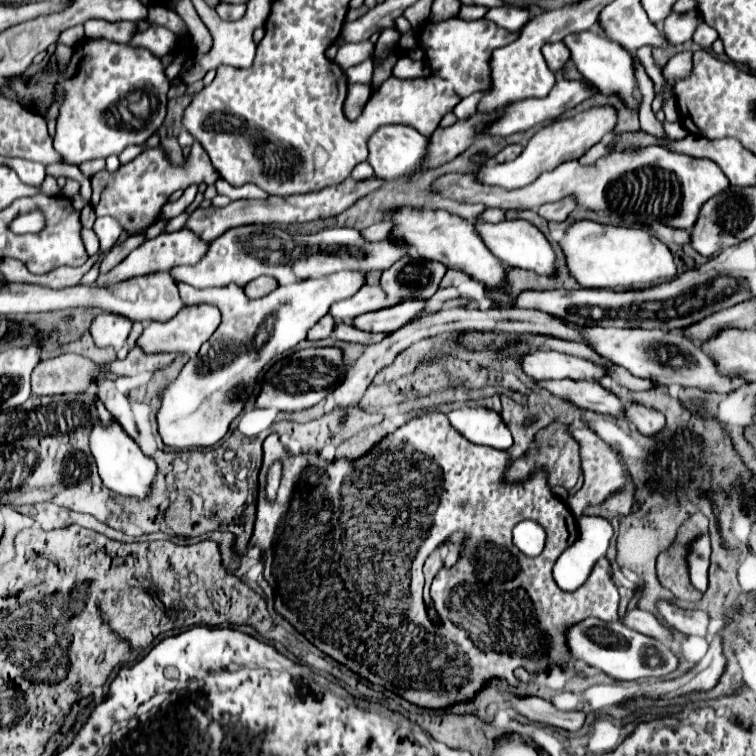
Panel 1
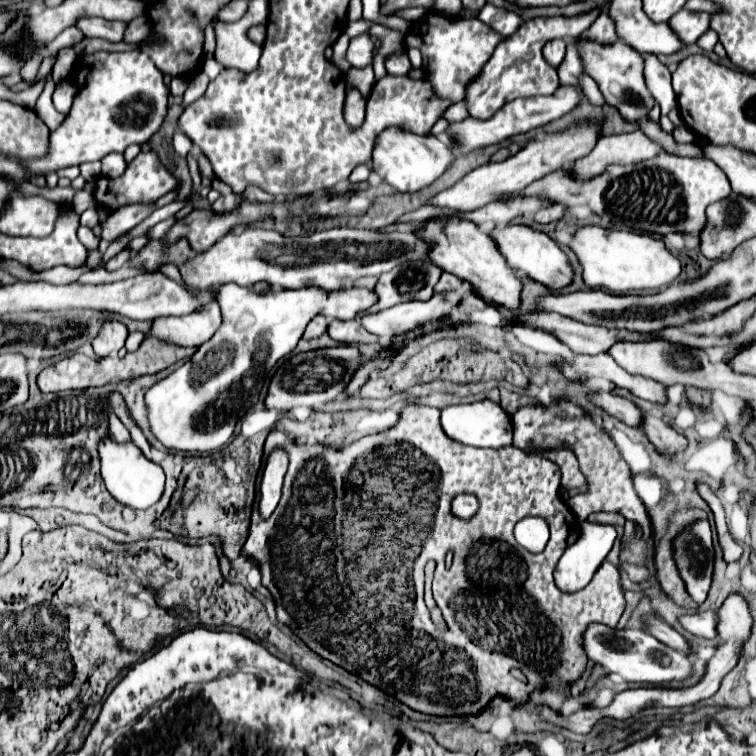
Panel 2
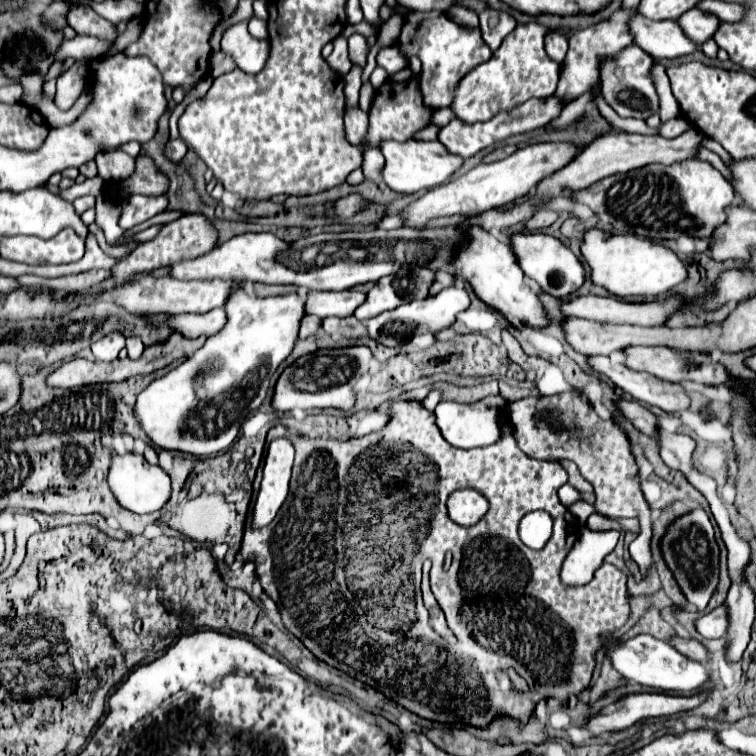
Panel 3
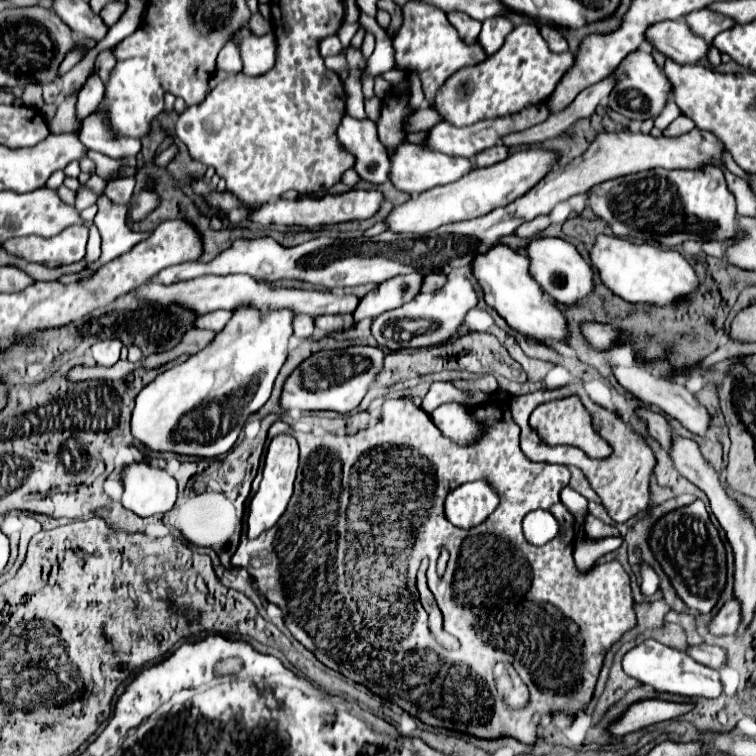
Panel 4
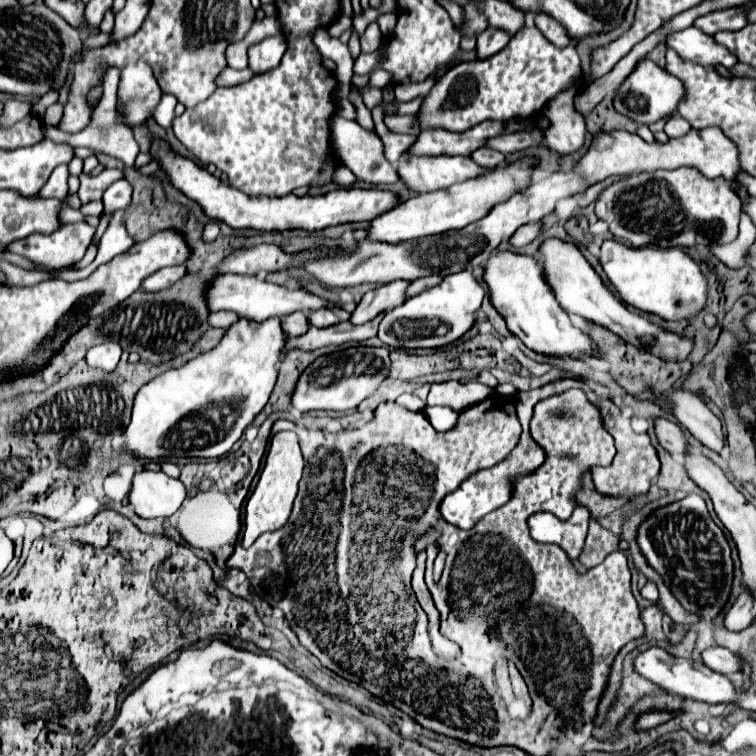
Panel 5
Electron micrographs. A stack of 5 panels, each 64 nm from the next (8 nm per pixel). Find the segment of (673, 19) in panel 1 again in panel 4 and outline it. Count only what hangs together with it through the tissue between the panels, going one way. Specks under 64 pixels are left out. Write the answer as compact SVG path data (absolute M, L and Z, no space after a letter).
M708 8L688 12L684 16L684 20L686 20L688 28L692 28L692 32L696 32L696 36L704 36L704 40L708 40L708 42L712 42L718 32L728 30L728 28L732 28L736 24L728 16L722 16L718 12L708 10Z

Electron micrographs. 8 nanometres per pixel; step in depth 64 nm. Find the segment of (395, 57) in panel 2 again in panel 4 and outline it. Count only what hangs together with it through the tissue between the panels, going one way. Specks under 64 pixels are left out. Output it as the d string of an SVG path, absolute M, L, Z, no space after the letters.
M361 11L360 24L366 28L366 32L374 34L376 38L376 50L374 54L368 58L368 68L366 74L378 76L382 72L388 72L394 68L394 52L392 52L392 40L388 38L386 30L382 26L378 26L376 18L370 18Z

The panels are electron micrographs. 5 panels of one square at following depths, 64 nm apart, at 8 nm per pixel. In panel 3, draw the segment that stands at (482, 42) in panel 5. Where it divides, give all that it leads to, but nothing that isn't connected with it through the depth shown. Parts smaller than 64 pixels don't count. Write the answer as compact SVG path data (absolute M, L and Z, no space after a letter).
M484 8L484 12L480 12L478 18L480 18L484 40L492 50L496 50L502 44L502 40L516 28L516 20L502 10Z

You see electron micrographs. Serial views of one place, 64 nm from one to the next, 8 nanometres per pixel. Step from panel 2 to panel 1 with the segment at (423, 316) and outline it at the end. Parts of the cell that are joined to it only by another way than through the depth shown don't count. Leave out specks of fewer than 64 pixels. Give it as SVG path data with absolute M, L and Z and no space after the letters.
M420 300L402 302L392 308L360 314L352 320L352 324L366 332L394 332L394 330L402 328L406 324L406 320L410 320L414 314L418 314L418 310L422 310L422 306L424 306L424 302L420 302Z

